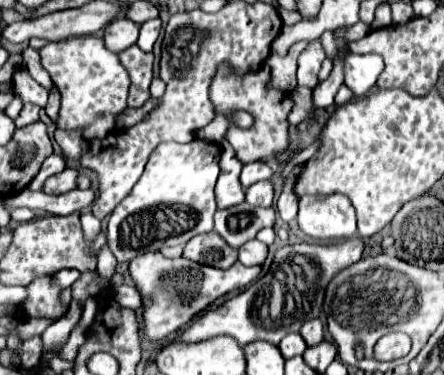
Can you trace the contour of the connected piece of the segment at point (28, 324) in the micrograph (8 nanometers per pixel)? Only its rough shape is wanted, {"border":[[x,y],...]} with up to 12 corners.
{"border":[[27,318],[17,324],[21,342],[42,335],[54,321]]}

